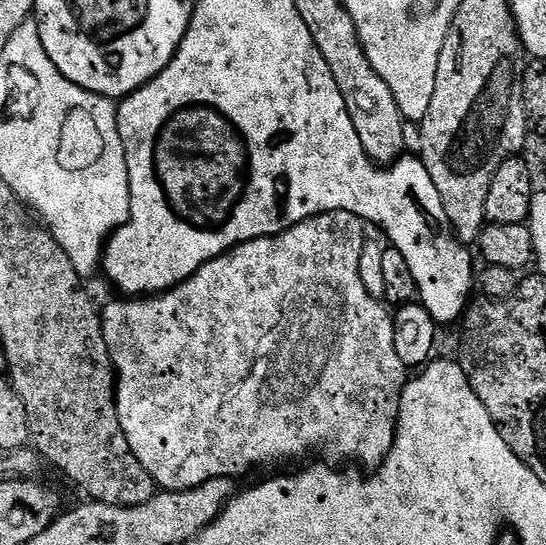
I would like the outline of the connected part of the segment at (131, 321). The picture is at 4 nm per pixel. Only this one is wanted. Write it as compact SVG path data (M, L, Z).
M325 212L292 226L287 232L282 232L279 236L265 236L259 240L231 248L229 252L207 262L200 270L196 270L196 274L192 274L184 283L177 284L169 292L151 294L145 298L118 298L122 300L114 300L107 308L101 309L104 342L108 342L108 354L114 363L120 426L124 430L124 438L128 438L128 446L132 446L132 454L136 454L136 458L140 458L140 466L144 466L144 470L148 470L148 474L154 479L154 483L159 489L168 492L188 491L192 487L198 487L202 483L208 482L209 479L240 478L245 472L250 472L253 468L260 467L261 464L270 464L273 460L286 460L289 456L302 456L309 448L322 447L327 448L330 452L335 452L338 456L351 456L356 463L363 464L366 470L376 470L382 464L394 445L402 391L406 389L408 383L408 375L406 376L408 367L404 362L400 362L400 357L396 354L396 343L393 341L394 317L391 309L383 301L372 298L372 294L368 294L368 290L364 290L364 282L360 282L360 254L368 239L366 231L368 231L367 225L358 216L353 216L347 212Z

